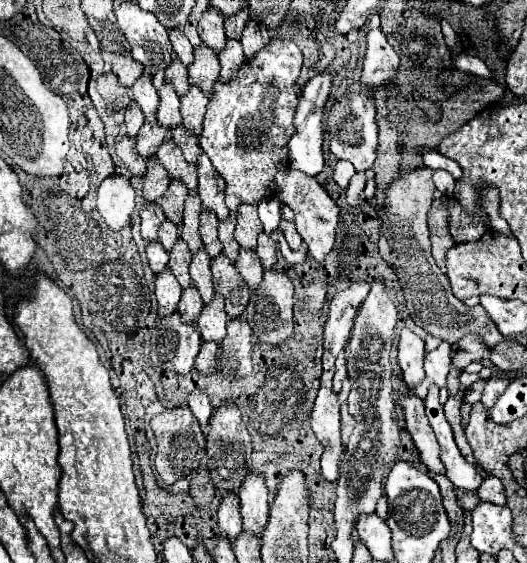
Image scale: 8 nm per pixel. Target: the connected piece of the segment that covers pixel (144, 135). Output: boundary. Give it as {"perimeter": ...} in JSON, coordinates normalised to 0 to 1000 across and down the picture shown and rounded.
{"perimeter":[[[281,213],[266,234],[262,234],[262,245],[258,245],[258,266],[269,281],[288,281],[296,277],[304,256],[311,252],[315,245],[315,231],[296,217],[296,213]]]}

